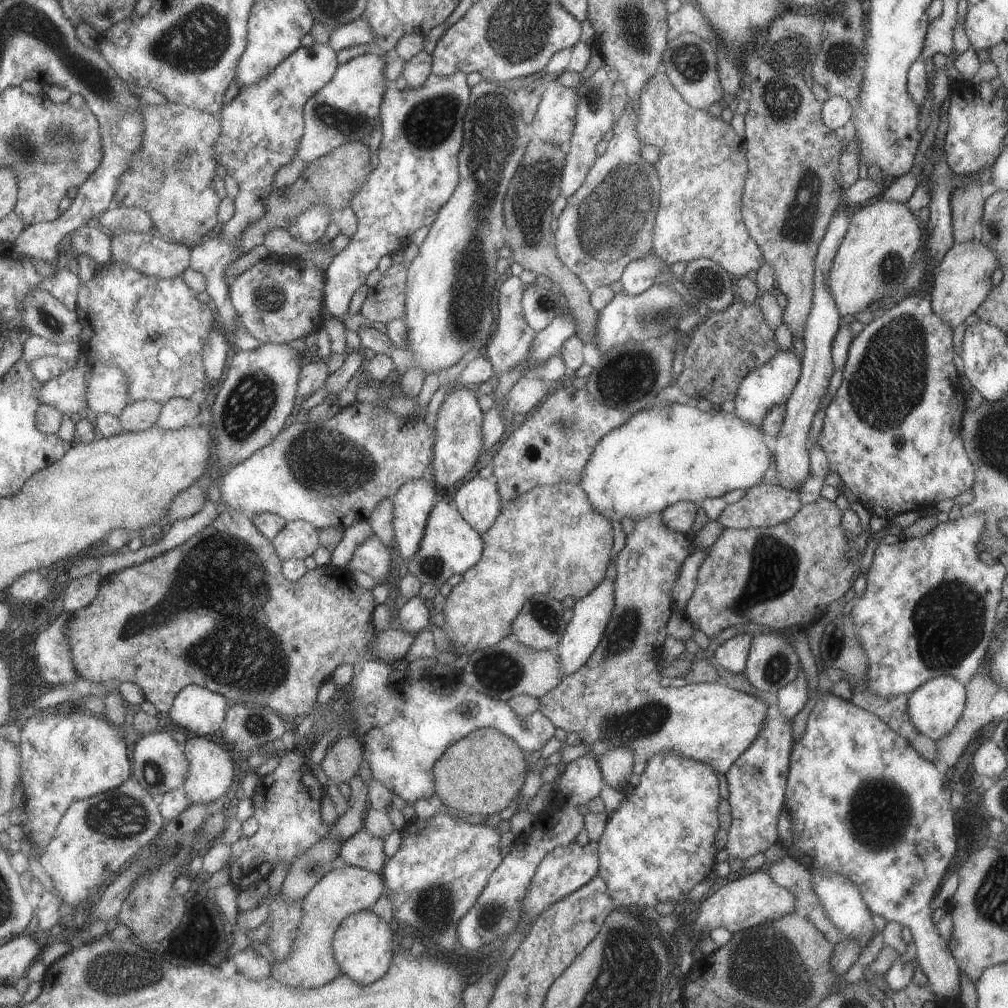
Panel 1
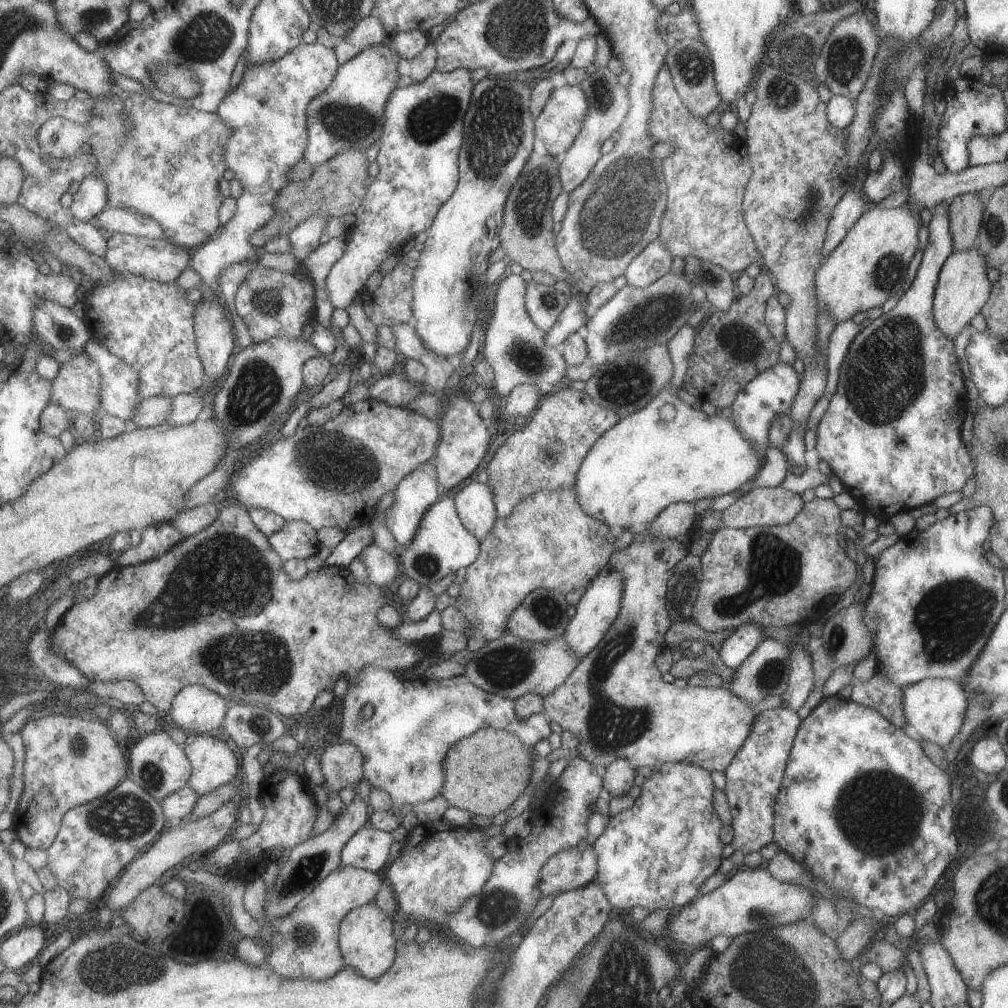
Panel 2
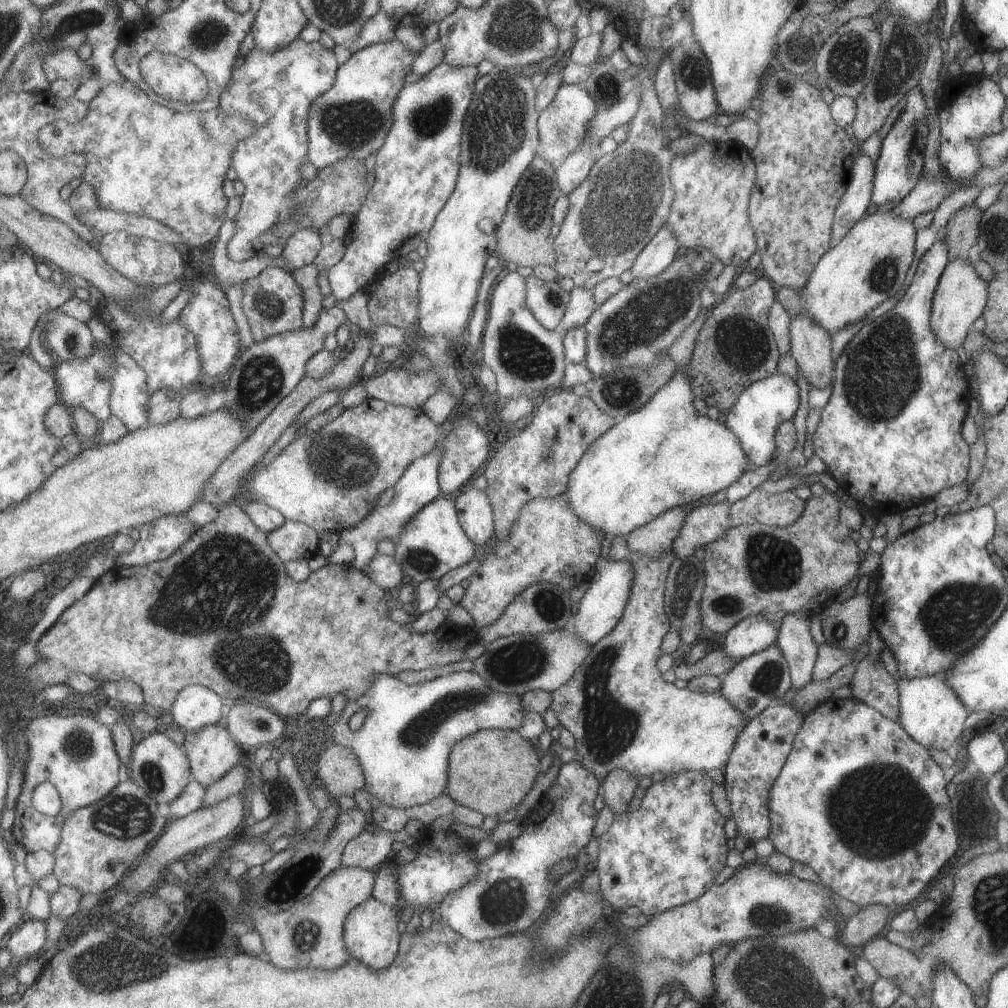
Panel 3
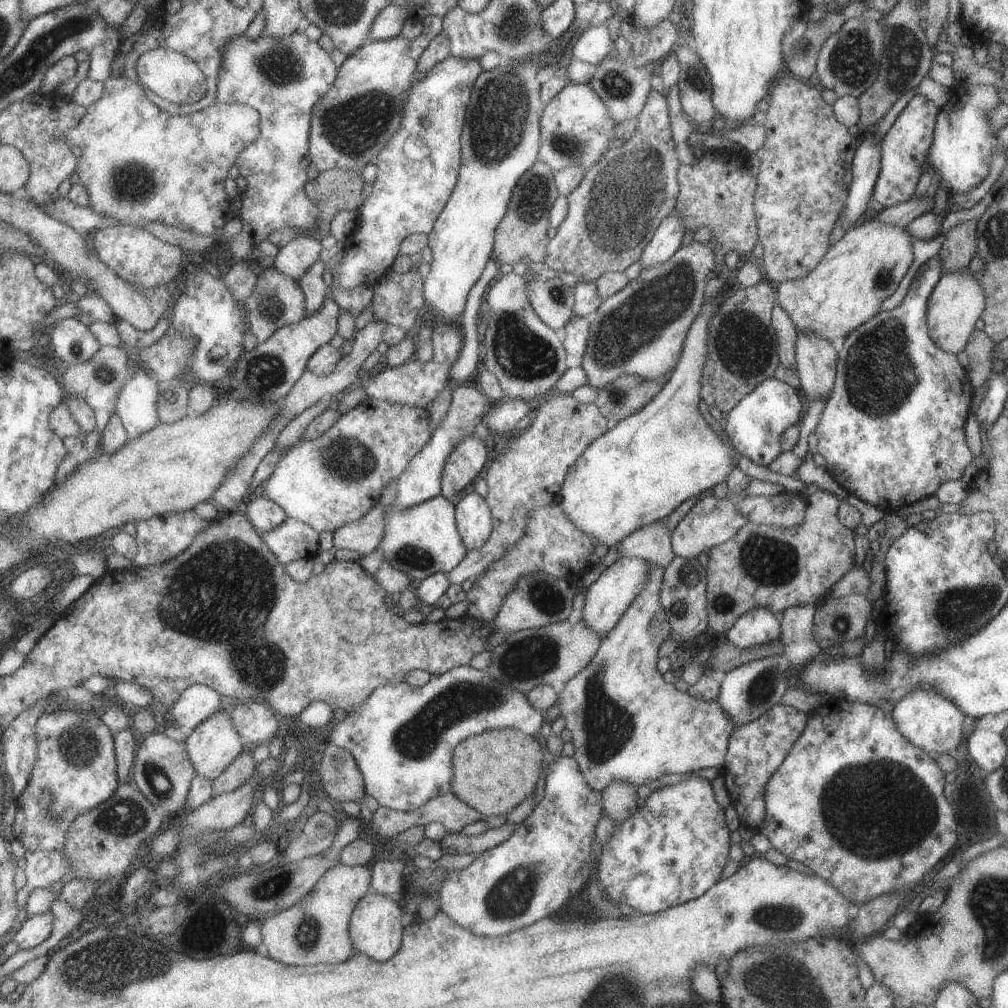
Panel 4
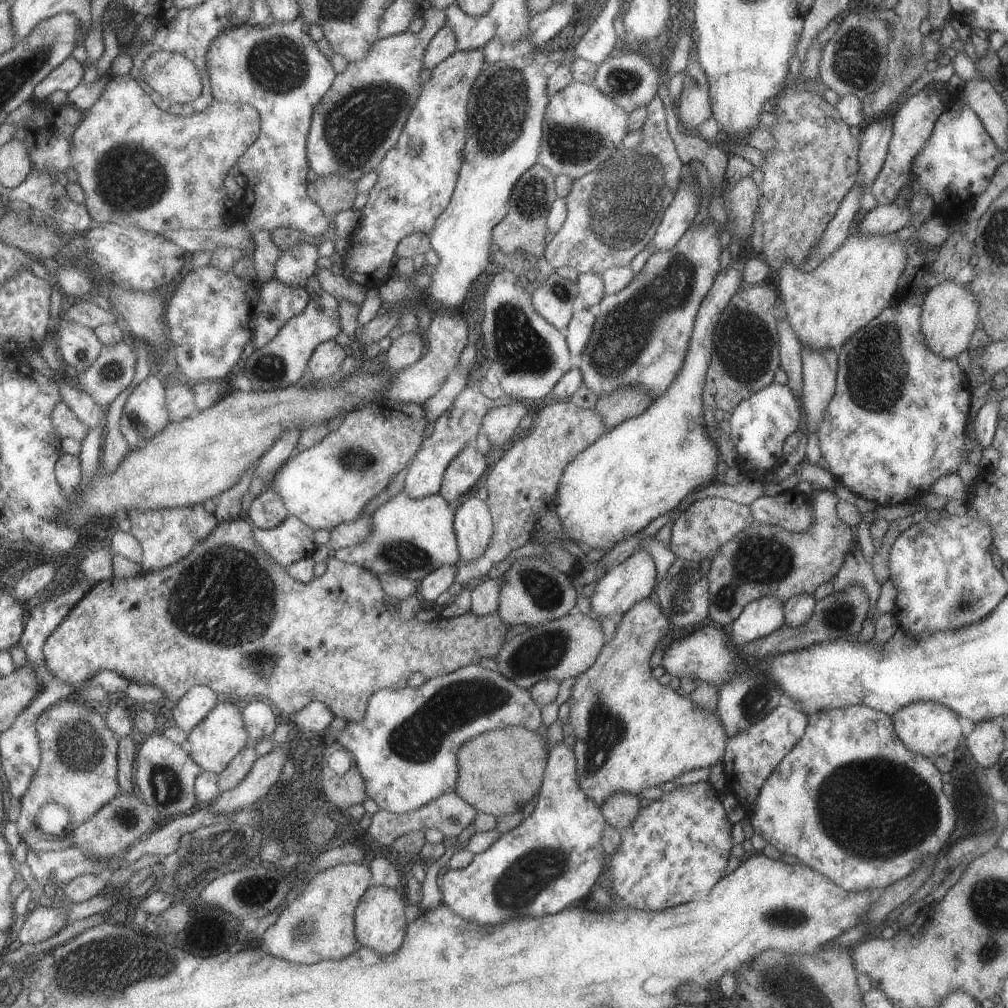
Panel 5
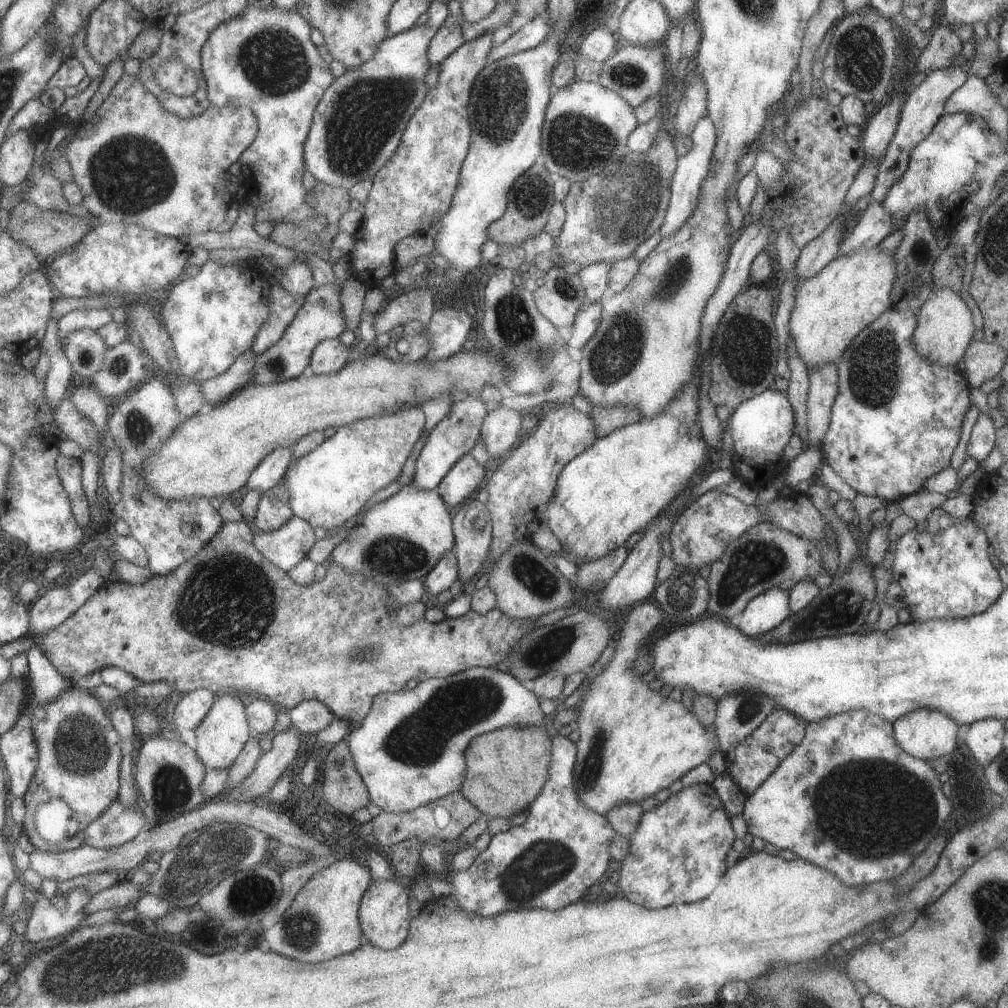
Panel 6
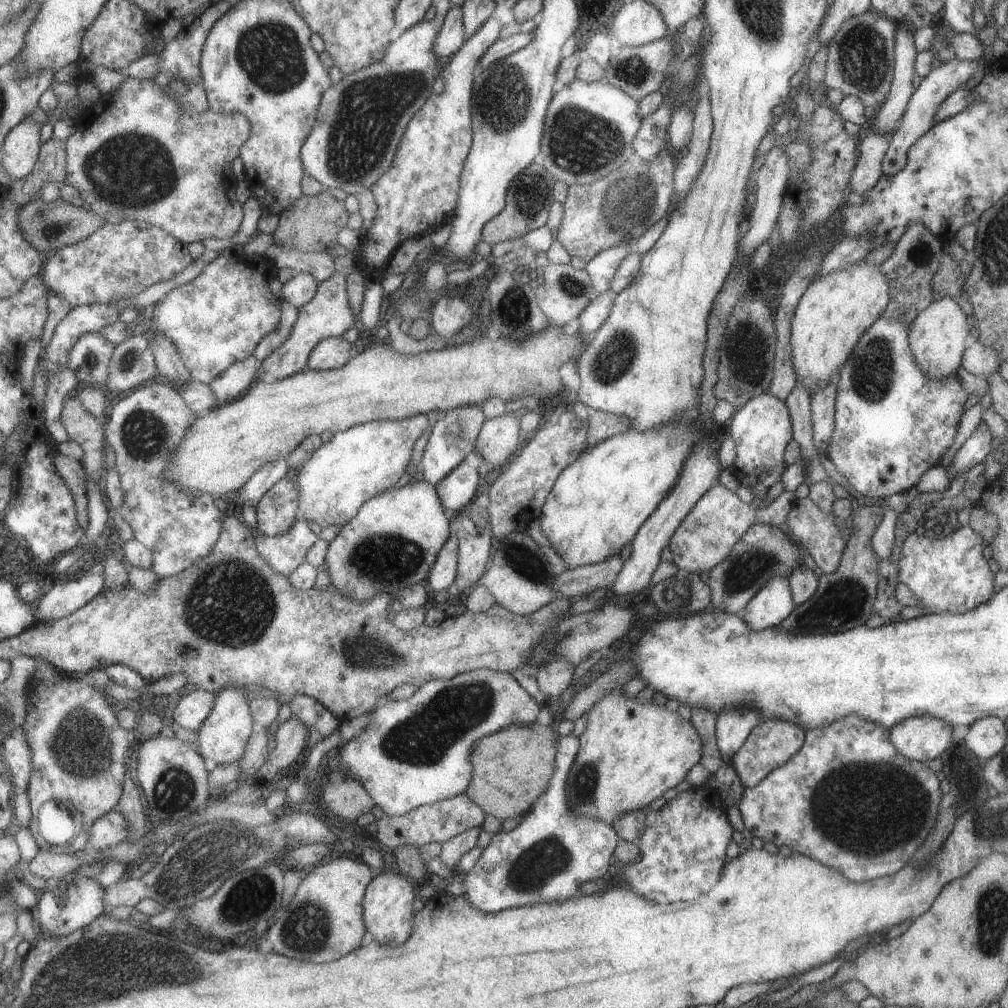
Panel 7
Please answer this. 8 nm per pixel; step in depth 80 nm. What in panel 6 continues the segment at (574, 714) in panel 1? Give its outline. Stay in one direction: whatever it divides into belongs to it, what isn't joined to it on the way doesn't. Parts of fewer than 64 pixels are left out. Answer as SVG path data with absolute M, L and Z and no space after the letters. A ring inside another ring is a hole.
M655 604L635 605L619 623L615 637L617 646L607 664L593 678L585 676L589 682L587 685L583 683L582 693L575 706L577 717L573 722L579 734L575 743L577 758L574 765L574 786L583 806L595 810L597 814L605 814L621 802L638 803L641 802L640 799L652 797L655 792L667 788L671 782L680 780L689 770L706 763L715 750L720 750L714 728L705 728L699 718L695 718L695 712L685 708L681 702L661 696L659 690L650 689L633 668L638 657L648 654L645 640L661 625L662 619L663 614Z

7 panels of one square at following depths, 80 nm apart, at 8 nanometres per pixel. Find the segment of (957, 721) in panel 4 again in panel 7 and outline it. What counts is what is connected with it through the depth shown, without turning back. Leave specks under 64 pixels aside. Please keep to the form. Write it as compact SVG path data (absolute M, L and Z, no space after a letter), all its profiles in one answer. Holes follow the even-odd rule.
M917 715L896 722L888 730L888 737L900 755L925 763L945 757L945 750L952 743L951 729L952 726L941 719Z

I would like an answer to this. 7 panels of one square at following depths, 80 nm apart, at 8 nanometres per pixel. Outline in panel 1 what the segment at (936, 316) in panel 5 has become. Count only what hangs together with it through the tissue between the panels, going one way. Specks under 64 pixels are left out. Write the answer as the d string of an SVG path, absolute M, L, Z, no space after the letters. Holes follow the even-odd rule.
M982 241L953 243L940 260L930 288L932 311L949 328L954 329L973 314L992 287L990 276L997 266L995 253Z

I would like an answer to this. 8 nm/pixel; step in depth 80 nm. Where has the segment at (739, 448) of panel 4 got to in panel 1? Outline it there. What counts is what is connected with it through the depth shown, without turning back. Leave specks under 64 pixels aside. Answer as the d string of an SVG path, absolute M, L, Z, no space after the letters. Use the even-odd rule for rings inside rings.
M793 348L787 352L778 350L771 360L749 371L749 374L741 380L734 398L733 412L742 421L748 422L758 429L761 428L762 420L772 406L786 404L799 375L800 362L795 357Z

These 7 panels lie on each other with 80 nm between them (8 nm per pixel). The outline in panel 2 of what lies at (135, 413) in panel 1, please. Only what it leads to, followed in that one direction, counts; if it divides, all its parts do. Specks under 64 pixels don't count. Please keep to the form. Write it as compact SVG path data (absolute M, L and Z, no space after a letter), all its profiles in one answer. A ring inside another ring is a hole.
M154 396L144 398L130 426L154 427L170 420L175 397Z

